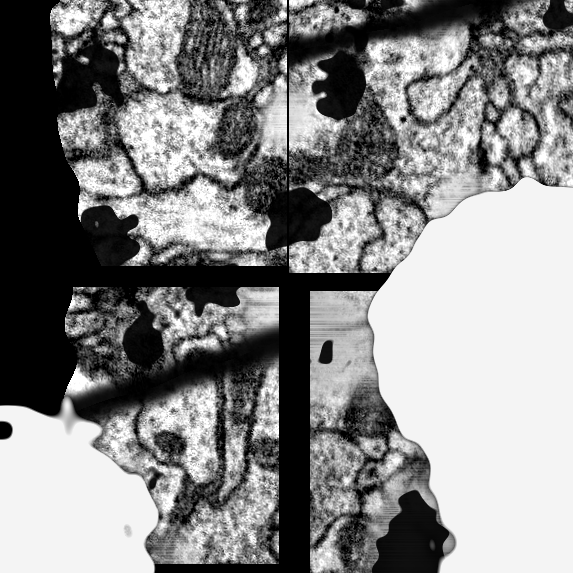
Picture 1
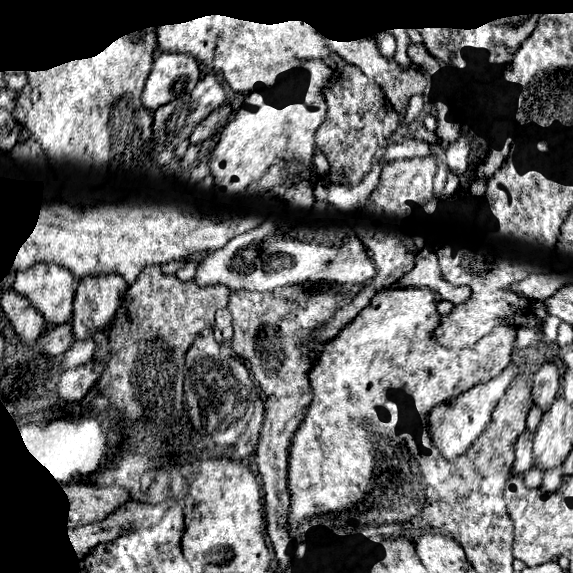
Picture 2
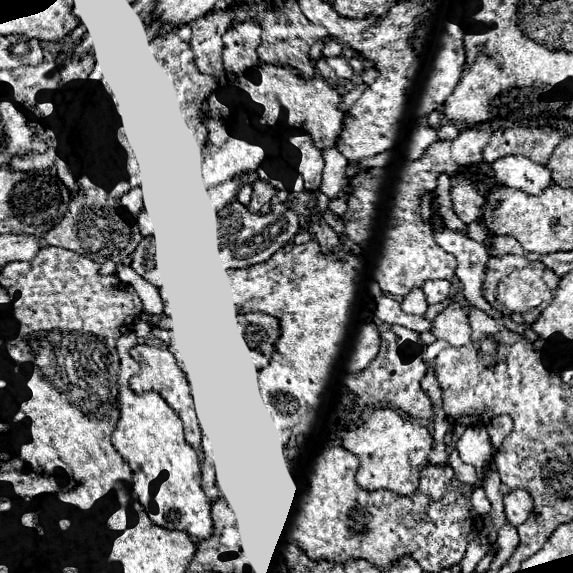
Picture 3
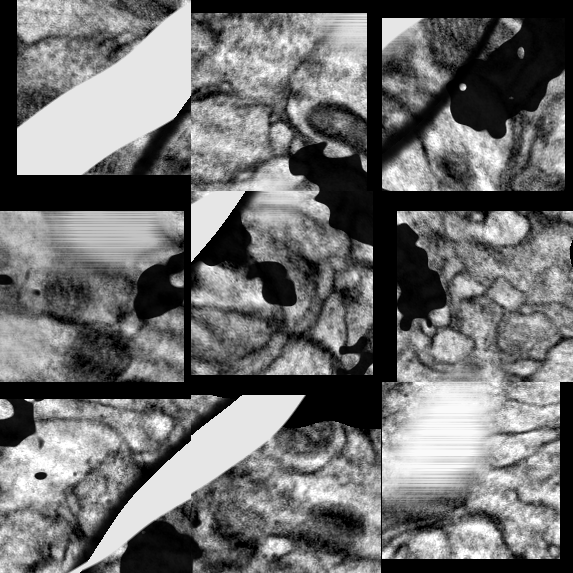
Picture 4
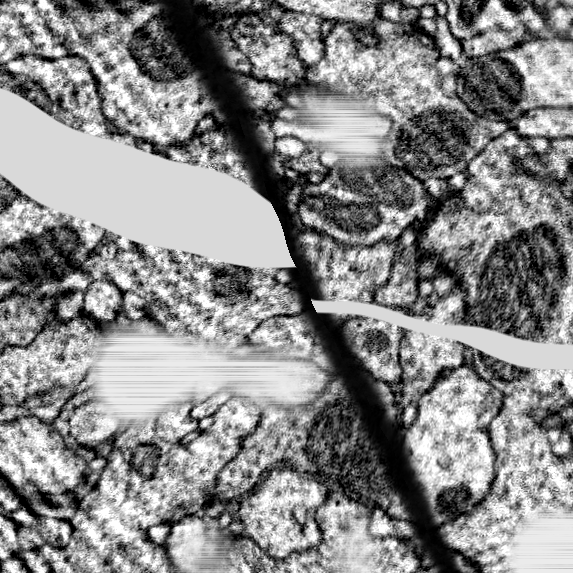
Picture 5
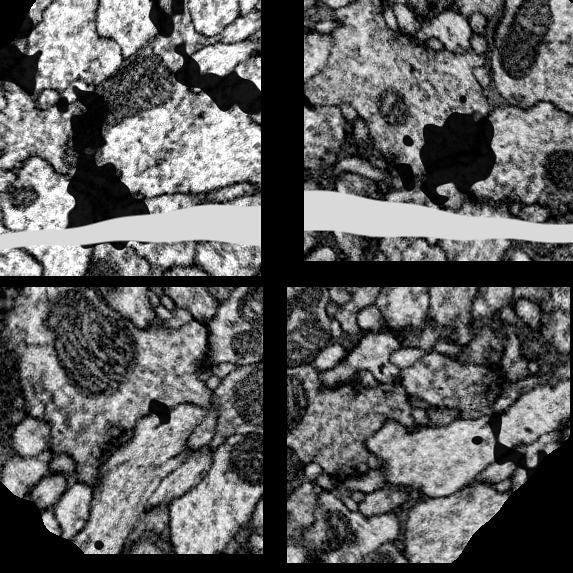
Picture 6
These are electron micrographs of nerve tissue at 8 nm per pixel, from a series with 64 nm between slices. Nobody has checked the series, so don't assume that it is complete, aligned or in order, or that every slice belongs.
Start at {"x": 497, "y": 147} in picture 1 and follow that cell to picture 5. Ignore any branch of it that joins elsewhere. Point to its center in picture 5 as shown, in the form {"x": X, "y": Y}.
{"x": 208, "y": 407}

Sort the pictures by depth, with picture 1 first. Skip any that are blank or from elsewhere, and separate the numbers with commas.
1, 2, 4, 6, 5, 3

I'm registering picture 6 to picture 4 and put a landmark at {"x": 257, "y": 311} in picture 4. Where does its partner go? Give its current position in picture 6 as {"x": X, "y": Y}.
{"x": 311, "y": 248}

